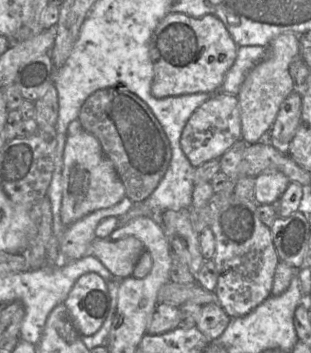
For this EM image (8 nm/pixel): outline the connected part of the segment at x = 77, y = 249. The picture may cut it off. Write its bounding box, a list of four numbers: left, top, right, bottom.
[48,134,133,262]

